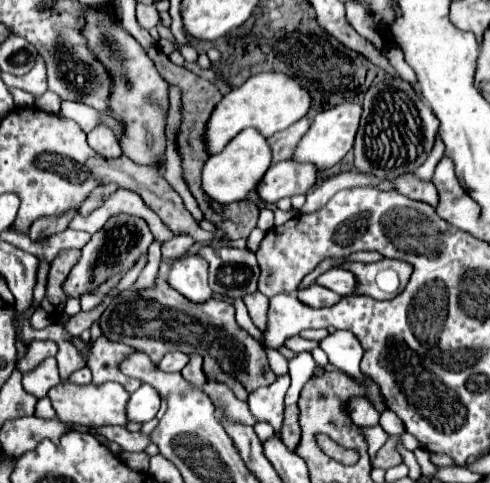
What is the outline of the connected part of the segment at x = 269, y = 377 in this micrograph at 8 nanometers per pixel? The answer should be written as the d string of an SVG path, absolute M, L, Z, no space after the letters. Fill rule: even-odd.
M158 280L154 290L128 290L122 296L114 298L100 318L100 328L102 334L108 336L108 340L148 352L154 362L160 362L164 354L174 350L200 356L208 354L216 358L220 368L226 374L232 374L248 392L254 392L256 388L268 386L276 380L262 346L248 332L238 328L232 304L224 300L208 300L204 304L194 304L186 300L180 292L170 288L164 280ZM238 340L244 344L244 348L238 346Z

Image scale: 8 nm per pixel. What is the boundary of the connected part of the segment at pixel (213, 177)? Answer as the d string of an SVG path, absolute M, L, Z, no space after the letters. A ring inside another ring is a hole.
M246 128L244 132L240 132L238 136L234 136L222 152L210 156L204 162L202 168L202 190L216 202L220 204L230 204L230 202L238 202L242 200L248 192L252 192L256 188L256 184L262 180L264 172L270 168L270 146L266 142L266 138L256 132L254 128Z

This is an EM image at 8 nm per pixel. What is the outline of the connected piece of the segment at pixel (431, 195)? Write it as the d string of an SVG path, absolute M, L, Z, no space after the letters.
M414 174L400 176L400 180L390 180L390 182L394 184L394 188L400 194L404 194L404 196L408 196L412 200L424 200L430 206L438 206L438 192L436 192L436 186L432 182L420 180Z

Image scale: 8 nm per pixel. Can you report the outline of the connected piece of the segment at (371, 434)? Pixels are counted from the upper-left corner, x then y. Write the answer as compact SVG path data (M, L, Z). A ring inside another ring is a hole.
M376 424L376 426L360 426L360 432L362 432L364 440L368 442L368 454L372 462L374 456L376 456L376 452L378 452L378 448L386 442L388 434L382 430L380 424Z

